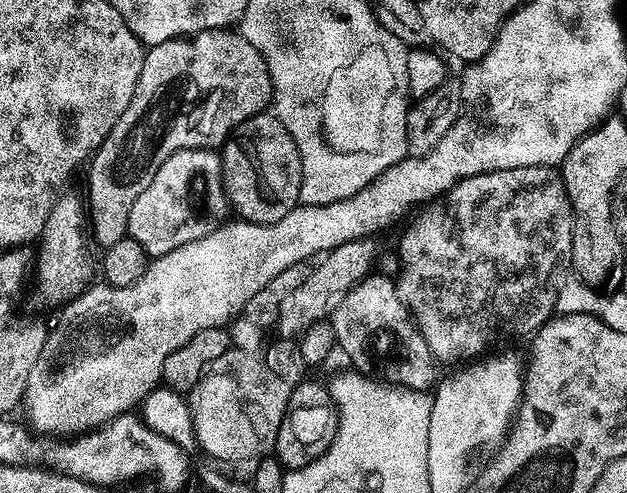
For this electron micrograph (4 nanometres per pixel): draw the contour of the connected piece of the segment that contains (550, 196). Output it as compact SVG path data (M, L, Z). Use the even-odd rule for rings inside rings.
M525 166L468 176L457 182L441 198L435 198L425 208L419 209L417 214L418 219L403 232L402 239L398 242L398 262L402 265L402 271L396 274L396 285L400 300L409 308L410 317L414 319L414 325L417 326L420 336L424 336L424 344L428 344L434 359L439 363L466 364L471 360L481 359L489 351L486 350L489 346L494 346L505 338L518 338L521 334L533 335L543 324L550 321L555 313L554 305L560 285L558 269L562 265L565 267L570 261L574 235L574 209L561 173L555 167Z

